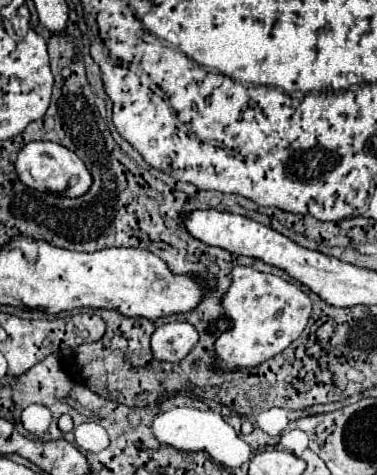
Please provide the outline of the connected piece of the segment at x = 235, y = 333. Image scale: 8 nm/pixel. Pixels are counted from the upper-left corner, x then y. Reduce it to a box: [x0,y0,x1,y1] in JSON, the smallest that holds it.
[214,267,312,373]

